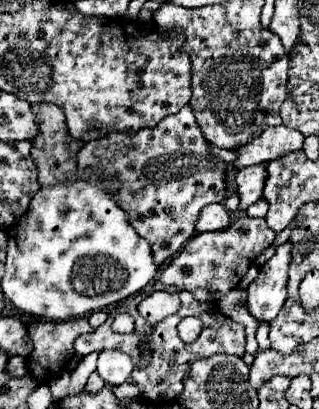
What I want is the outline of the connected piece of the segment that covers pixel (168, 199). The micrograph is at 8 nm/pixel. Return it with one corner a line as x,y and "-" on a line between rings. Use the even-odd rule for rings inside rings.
191,106
167,116
155,128
143,128
137,136
113,134
87,142
77,154
77,166
93,166
123,182
117,204
129,214
131,226
151,244
153,262
163,264
191,240
195,220
203,206
223,202
227,164
207,152

